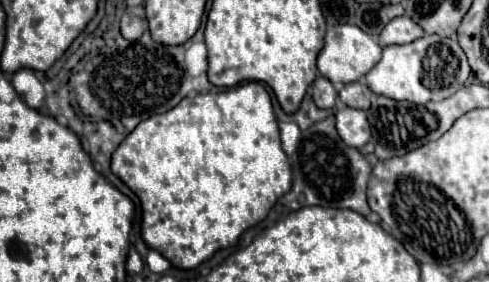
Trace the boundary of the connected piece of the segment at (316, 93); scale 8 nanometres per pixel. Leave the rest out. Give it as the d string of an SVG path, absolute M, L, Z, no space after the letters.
M317 76L315 82L311 84L309 88L309 94L315 102L317 108L325 110L325 108L333 108L335 106L335 100L337 100L337 88L323 76Z

